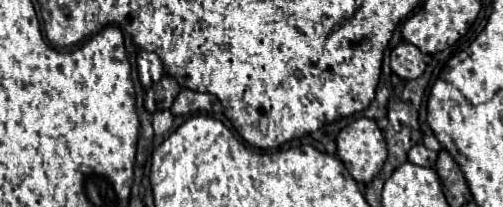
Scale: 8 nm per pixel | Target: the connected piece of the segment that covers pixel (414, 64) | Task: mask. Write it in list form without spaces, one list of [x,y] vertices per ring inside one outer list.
[[[401,42],[391,52],[391,70],[399,78],[405,78],[405,80],[419,78],[423,74],[423,70],[425,70],[423,54],[419,52],[417,46],[413,46],[409,42]]]

